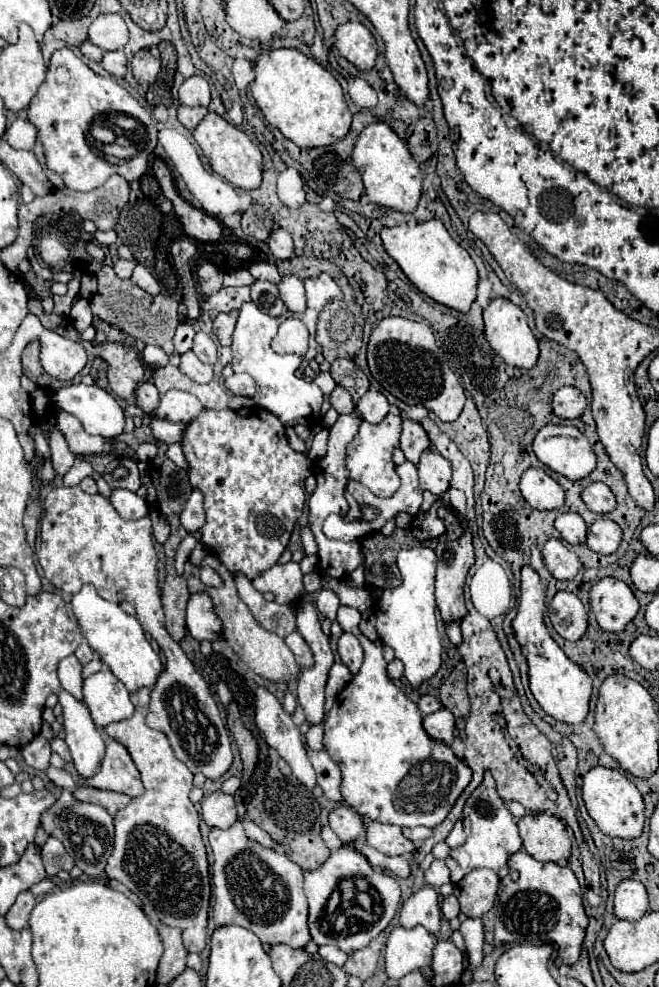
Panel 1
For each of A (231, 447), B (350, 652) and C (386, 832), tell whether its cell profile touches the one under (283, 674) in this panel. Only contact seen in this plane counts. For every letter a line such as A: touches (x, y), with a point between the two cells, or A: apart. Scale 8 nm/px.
A: touches (222, 563)
B: apart
C: apart

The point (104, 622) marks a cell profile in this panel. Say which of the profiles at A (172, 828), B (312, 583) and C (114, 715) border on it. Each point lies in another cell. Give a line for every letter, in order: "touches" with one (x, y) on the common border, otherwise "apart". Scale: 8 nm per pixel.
A: touches (140, 688)
B: apart
C: touches (118, 678)

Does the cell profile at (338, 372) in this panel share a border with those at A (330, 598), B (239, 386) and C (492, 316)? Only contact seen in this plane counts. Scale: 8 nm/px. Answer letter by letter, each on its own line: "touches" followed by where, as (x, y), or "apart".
A: apart
B: apart
C: apart

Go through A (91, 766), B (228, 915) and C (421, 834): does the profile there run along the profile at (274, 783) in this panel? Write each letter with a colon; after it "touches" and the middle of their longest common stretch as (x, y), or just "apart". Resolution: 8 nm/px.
A: apart
B: touches (290, 859)
C: apart

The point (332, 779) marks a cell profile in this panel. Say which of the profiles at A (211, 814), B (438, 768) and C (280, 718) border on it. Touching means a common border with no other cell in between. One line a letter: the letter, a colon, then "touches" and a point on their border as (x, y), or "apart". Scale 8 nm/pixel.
A: apart
B: touches (340, 772)
C: touches (312, 768)

